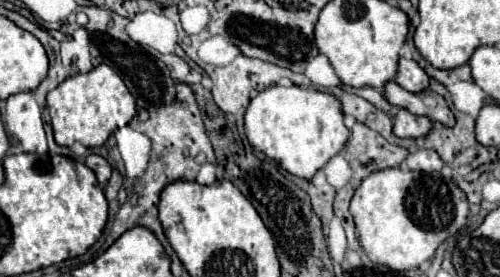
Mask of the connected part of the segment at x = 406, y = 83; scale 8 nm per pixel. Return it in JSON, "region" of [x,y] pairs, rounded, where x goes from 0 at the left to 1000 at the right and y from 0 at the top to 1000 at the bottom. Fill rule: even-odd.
{"region":[[[800,209],[796,267],[792,267],[792,303],[812,318],[816,332],[844,332],[856,318],[856,267],[828,224],[828,217],[808,217]]]}

